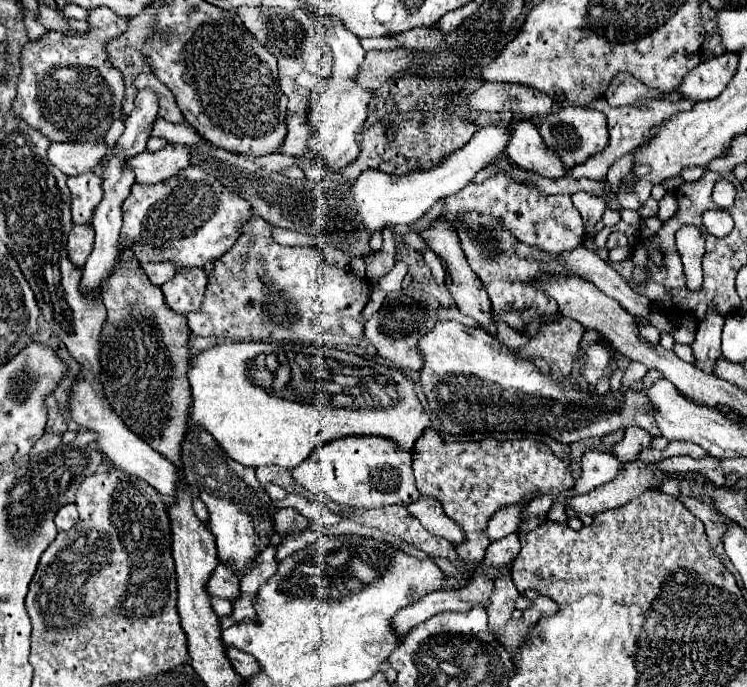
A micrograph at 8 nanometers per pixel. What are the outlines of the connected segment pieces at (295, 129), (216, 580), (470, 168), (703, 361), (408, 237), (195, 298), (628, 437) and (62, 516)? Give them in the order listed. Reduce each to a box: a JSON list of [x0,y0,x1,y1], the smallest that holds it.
[[282,93,312,155],[206,565,240,601],[350,125,510,237],[692,307,724,373],[403,231,428,251],[160,269,208,315],[612,427,652,461],[54,503,78,531]]

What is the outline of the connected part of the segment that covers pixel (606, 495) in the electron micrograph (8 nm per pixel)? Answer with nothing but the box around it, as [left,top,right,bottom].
[566,463,666,517]

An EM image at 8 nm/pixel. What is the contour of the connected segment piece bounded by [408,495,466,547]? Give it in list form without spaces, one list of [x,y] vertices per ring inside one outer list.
[[[420,495],[420,499],[416,503],[412,503],[408,507],[408,511],[420,519],[420,523],[424,525],[424,529],[428,529],[430,533],[448,539],[454,547],[460,545],[462,541],[466,541],[466,533],[464,529],[454,523],[442,509],[440,501],[428,495]]]

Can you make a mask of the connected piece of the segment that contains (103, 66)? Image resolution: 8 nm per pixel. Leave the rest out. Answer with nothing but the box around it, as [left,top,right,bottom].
[12,7,128,143]

